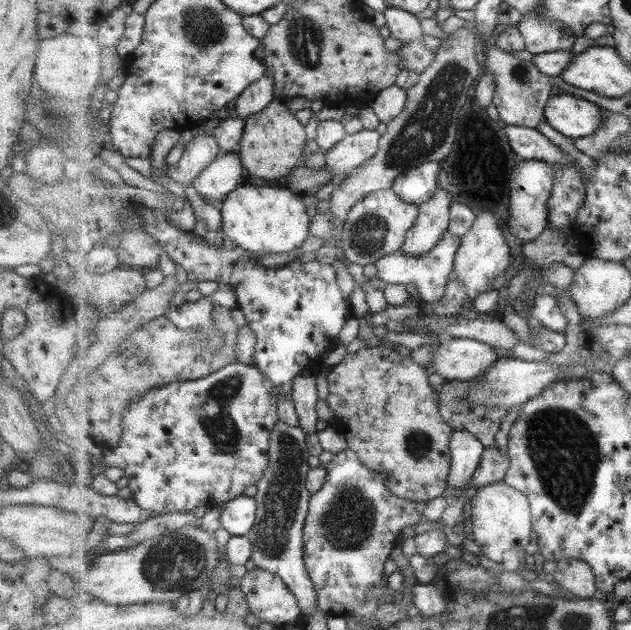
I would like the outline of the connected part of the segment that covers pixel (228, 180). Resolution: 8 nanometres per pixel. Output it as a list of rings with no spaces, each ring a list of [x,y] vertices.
[[[238,151],[222,153],[192,185],[211,203],[224,203],[227,196],[241,186],[246,170]]]

